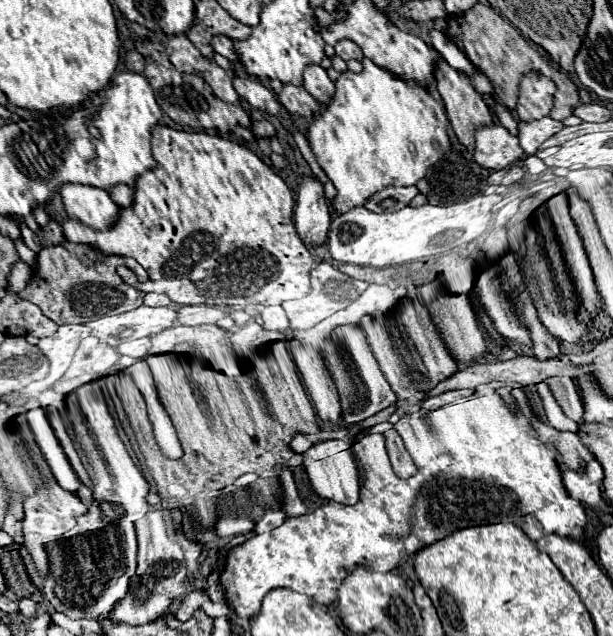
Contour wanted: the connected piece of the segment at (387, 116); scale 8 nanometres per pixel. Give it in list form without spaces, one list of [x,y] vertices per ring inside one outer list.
[[[370,58],[362,60],[364,70],[360,74],[342,72],[336,80],[336,94],[330,106],[316,118],[308,130],[310,148],[326,172],[326,176],[336,186],[338,194],[334,198],[334,210],[344,214],[350,208],[364,206],[366,200],[380,192],[386,186],[412,186],[422,176],[426,176],[428,168],[436,164],[448,150],[450,138],[446,126],[436,120],[434,106],[428,92],[420,94],[420,88],[412,80],[404,80],[394,76],[386,68],[378,68]]]

